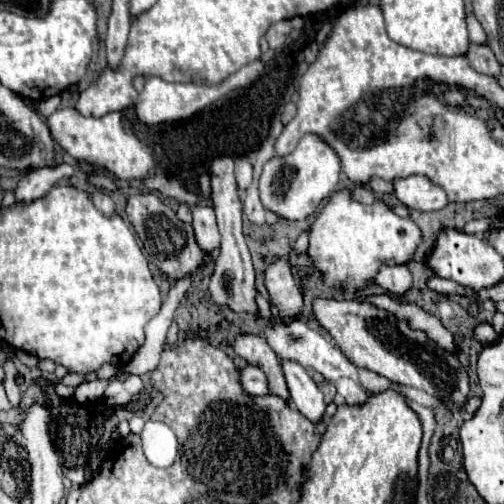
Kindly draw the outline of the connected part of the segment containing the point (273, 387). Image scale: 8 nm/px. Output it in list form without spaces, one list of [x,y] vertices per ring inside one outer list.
[[[238,335],[234,341],[234,351],[244,357],[250,365],[256,365],[268,377],[268,387],[272,395],[288,399],[288,387],[278,363],[278,355],[268,347],[266,339],[260,335]]]

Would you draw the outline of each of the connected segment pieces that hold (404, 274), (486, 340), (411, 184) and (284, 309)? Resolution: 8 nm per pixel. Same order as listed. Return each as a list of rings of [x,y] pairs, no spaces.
[[[382,265],[374,281],[392,295],[404,295],[412,287],[412,275],[406,265]]]
[[[478,323],[478,325],[474,327],[474,339],[476,339],[478,343],[482,343],[482,345],[490,345],[490,343],[494,343],[494,341],[498,339],[498,333],[494,331],[492,325],[488,325],[488,323]]]
[[[410,175],[406,179],[396,179],[394,195],[406,207],[416,211],[436,211],[450,203],[444,189],[440,189],[440,185],[432,183],[424,175]]]
[[[278,259],[274,265],[268,265],[264,271],[264,285],[268,289],[272,305],[278,309],[284,321],[294,321],[302,317],[302,291],[288,267],[286,259]]]

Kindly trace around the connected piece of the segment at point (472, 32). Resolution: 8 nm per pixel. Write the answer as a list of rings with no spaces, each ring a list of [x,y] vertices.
[[[468,13],[466,17],[466,25],[468,25],[468,37],[472,43],[486,43],[486,33],[472,13]]]

